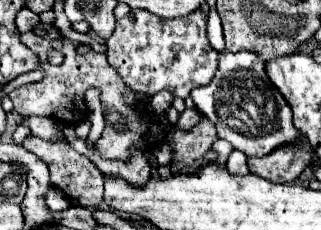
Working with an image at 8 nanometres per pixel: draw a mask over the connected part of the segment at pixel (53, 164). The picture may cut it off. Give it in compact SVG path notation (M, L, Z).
M28 136L22 146L26 150L30 150L32 154L36 154L40 160L46 162L48 170L50 170L50 178L52 178L52 186L60 188L70 200L74 200L74 204L78 206L98 206L102 202L102 192L104 192L104 176L102 172L82 154L78 154L68 142L48 142L42 140L38 136Z

